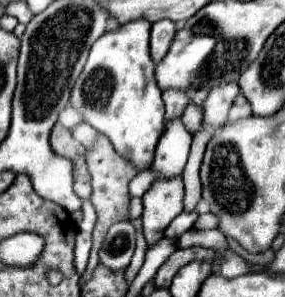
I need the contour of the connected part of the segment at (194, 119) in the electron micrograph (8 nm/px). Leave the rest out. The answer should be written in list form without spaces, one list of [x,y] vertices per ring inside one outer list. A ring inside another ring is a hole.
[[[189,103],[189,105],[187,105],[187,109],[185,109],[185,115],[181,117],[181,121],[183,121],[185,129],[187,129],[191,135],[193,135],[193,133],[197,133],[197,131],[199,131],[199,127],[201,127],[201,107],[197,107],[197,105]]]

